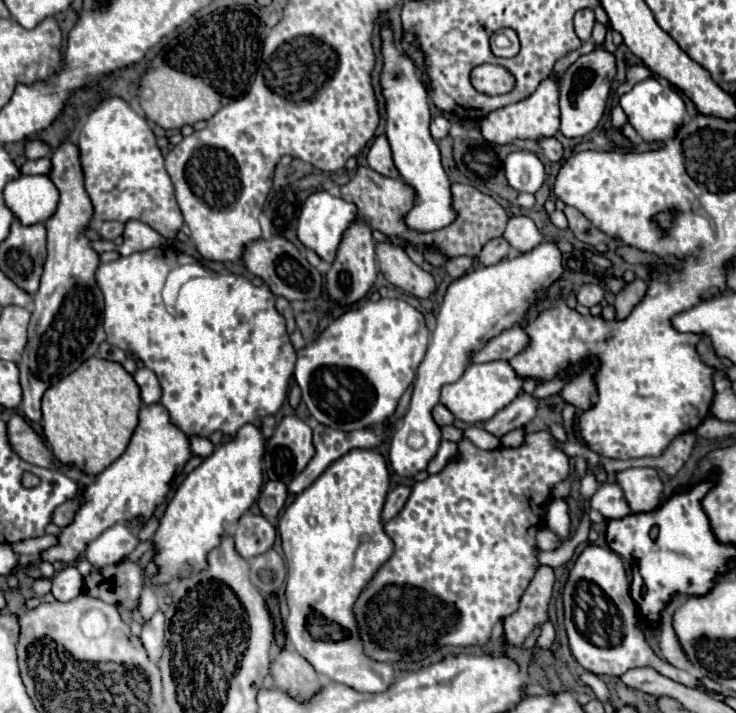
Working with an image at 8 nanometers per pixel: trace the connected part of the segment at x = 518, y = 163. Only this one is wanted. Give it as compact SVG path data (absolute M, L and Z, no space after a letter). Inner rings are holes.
M511 152L505 158L505 176L511 188L517 192L535 194L545 180L545 168L537 154L531 152Z

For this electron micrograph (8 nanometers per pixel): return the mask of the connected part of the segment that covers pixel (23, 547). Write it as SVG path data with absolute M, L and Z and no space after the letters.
M43 536L43 538L37 538L37 540L23 540L21 544L15 544L15 552L17 554L39 554L43 550L49 550L57 544L57 538L55 536Z

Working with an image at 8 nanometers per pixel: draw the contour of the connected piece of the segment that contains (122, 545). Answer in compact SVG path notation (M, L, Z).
M115 524L105 532L101 532L101 536L89 542L85 550L85 558L99 568L117 564L123 558L127 558L137 548L137 544L139 544L139 538L129 526Z

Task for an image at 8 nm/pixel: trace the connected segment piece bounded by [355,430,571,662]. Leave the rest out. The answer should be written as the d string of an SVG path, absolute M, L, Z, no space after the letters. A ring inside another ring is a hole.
M547 430L525 436L523 446L513 450L479 450L463 438L459 456L443 472L417 482L405 508L385 522L395 552L355 602L365 652L379 662L419 662L443 646L485 644L495 622L519 608L519 598L539 566L535 534L545 526L551 488L565 480L569 470L569 458L555 448Z

